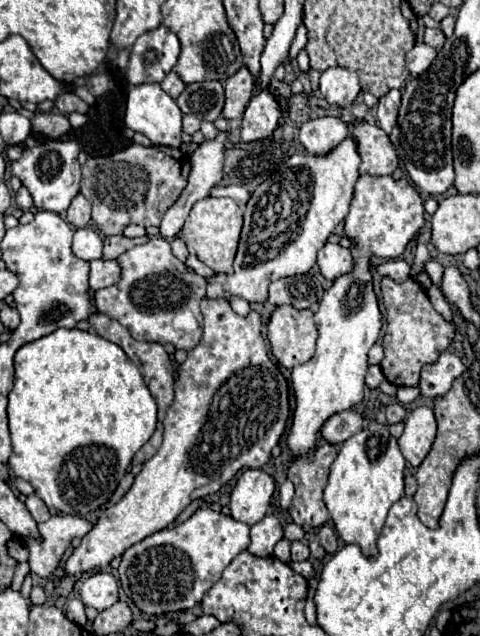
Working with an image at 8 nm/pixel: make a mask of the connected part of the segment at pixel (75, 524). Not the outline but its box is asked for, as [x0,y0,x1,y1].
[23,514,93,576]

